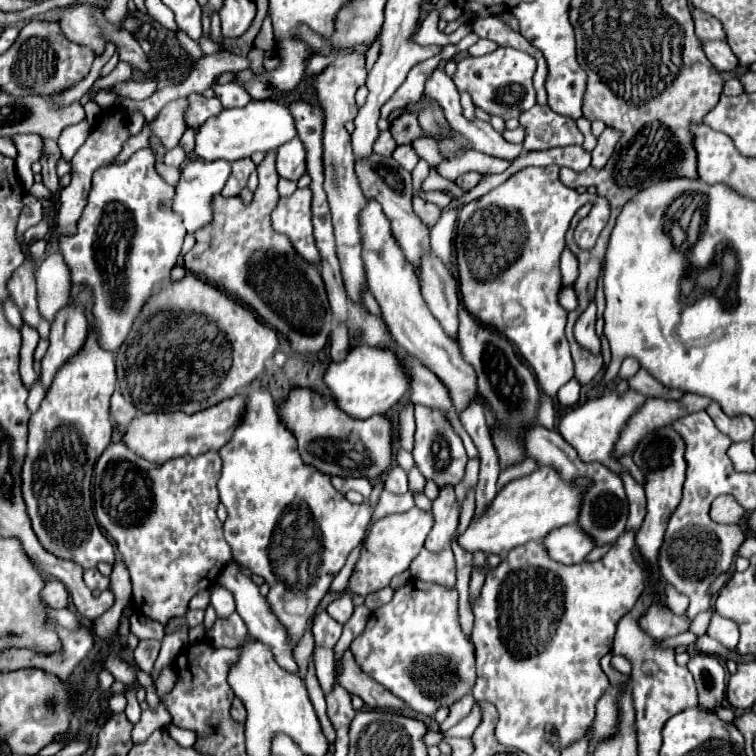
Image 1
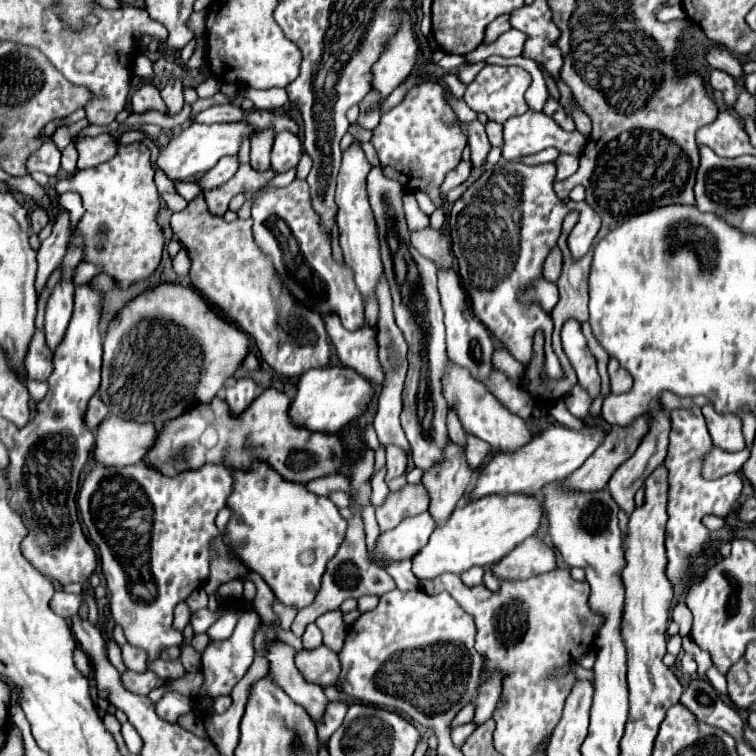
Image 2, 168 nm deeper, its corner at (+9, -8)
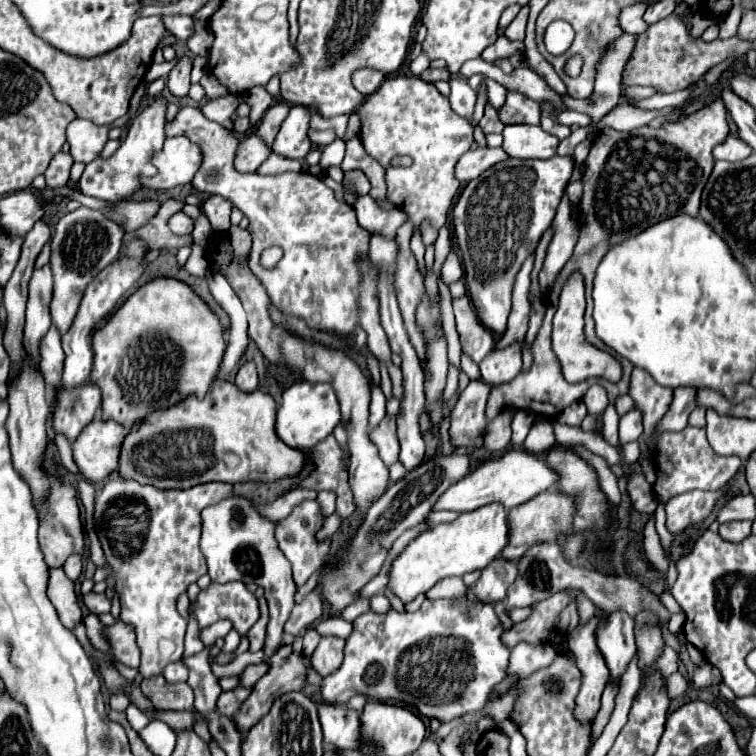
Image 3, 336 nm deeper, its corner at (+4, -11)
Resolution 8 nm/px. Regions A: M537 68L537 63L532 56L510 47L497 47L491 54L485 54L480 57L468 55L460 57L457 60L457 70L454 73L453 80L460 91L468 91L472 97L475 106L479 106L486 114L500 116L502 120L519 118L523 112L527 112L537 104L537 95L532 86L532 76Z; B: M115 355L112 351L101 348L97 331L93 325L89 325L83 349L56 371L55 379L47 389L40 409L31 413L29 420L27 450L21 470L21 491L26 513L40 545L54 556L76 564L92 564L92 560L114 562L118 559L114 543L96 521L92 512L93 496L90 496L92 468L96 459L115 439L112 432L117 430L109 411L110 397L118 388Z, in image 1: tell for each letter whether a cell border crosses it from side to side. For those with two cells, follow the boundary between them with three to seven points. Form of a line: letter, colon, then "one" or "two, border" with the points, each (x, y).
A: one
B: one

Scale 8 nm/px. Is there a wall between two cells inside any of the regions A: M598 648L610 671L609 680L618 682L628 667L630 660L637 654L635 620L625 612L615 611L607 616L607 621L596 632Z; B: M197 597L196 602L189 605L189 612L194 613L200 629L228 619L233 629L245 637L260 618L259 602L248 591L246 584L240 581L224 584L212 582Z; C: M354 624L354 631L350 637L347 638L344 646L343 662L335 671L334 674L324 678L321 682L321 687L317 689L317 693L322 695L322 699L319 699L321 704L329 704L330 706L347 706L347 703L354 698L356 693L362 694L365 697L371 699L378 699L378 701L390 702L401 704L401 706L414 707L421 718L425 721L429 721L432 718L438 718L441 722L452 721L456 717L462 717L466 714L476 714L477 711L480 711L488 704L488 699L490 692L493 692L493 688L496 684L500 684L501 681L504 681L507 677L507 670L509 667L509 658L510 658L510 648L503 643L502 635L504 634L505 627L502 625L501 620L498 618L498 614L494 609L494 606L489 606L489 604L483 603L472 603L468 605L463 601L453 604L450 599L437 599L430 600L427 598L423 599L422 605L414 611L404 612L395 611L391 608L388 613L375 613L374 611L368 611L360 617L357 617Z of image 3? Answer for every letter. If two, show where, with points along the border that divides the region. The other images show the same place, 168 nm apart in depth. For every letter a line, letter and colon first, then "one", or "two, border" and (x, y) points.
A: one
B: one
C: one

